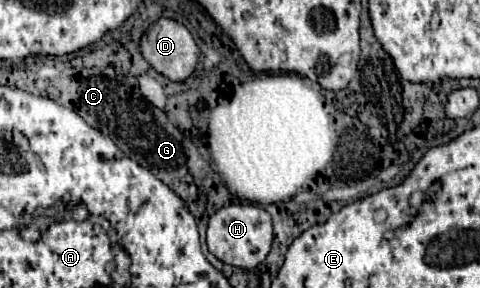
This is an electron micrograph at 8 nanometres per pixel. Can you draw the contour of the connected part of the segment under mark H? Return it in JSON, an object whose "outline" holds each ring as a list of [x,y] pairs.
{"outline":[[[234,203],[218,209],[208,219],[208,251],[216,255],[222,263],[240,269],[254,269],[270,253],[272,245],[272,219],[268,211],[252,203]]]}

